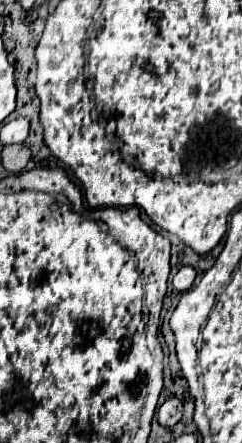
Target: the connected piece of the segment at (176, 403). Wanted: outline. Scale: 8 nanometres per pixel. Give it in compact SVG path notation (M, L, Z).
M176 397L166 399L158 409L158 423L164 427L176 425L180 421L180 417L182 417L182 403Z

